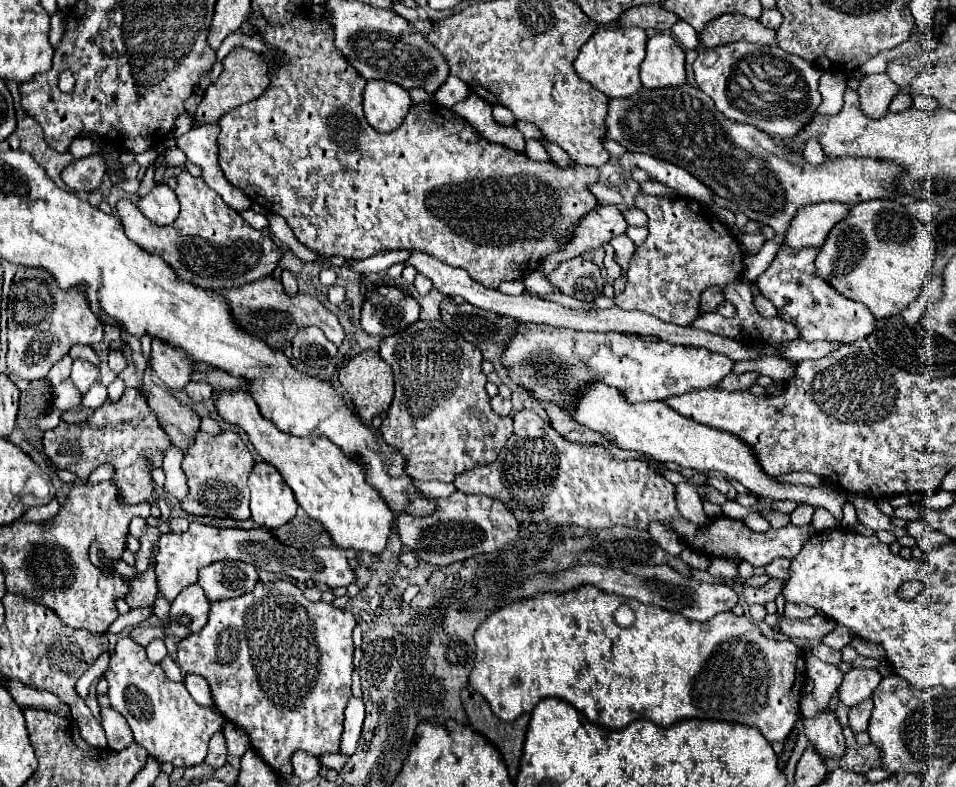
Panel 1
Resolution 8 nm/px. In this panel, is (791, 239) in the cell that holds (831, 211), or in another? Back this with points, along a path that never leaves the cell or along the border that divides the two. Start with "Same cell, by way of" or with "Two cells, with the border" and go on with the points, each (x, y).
Same cell, by way of (828, 221), (798, 235)

